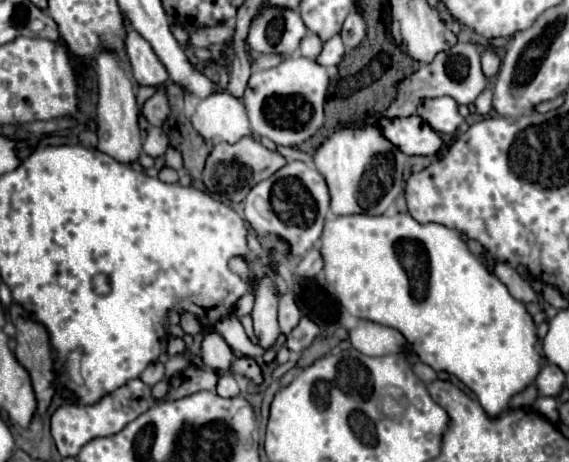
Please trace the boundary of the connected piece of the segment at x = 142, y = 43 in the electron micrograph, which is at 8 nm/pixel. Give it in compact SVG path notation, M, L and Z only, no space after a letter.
M128 31L126 35L126 53L138 85L162 87L166 83L168 71L164 71L164 65L156 59L150 43L142 39L136 31Z

